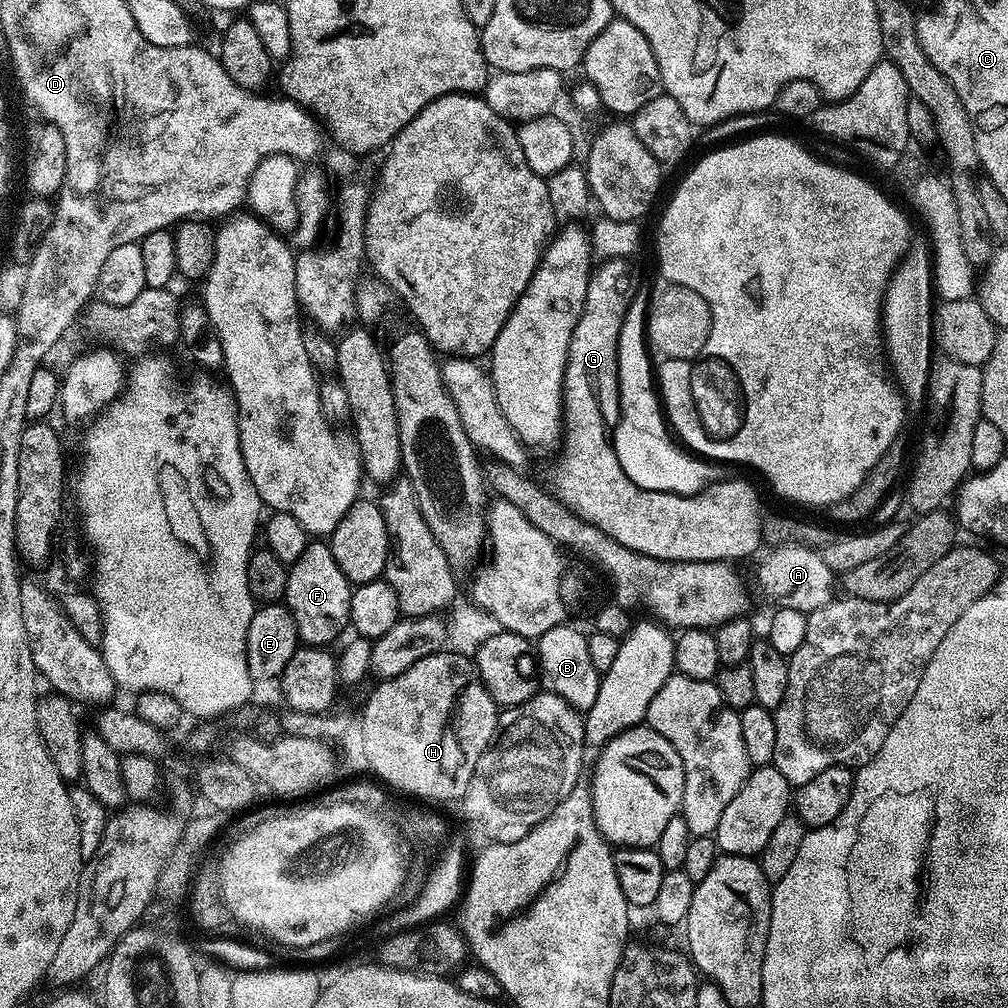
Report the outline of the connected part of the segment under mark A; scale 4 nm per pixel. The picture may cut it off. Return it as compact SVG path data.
M788 544L765 551L759 560L760 565L756 568L756 584L760 587L762 595L769 596L772 600L780 600L776 601L779 607L802 610L807 614L818 610L833 599L834 574L830 566L826 566L823 555L817 549Z

